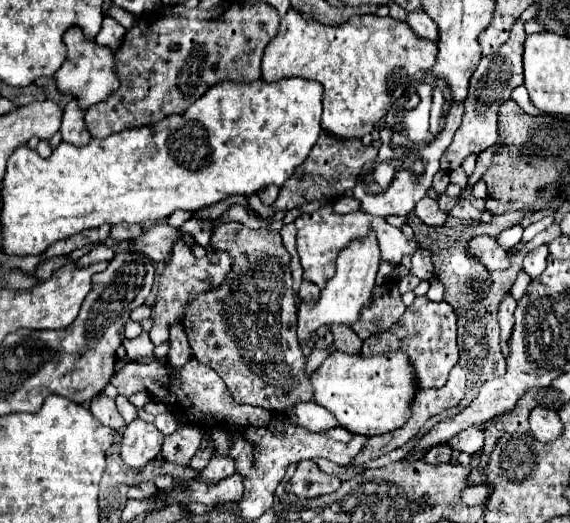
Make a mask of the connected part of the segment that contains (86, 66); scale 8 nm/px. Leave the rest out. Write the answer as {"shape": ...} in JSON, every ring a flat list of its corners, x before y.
{"shape":[[73,26,73,30,67,30,63,34,63,42,67,46,67,58,65,58,63,66,57,70,57,74,53,76,57,90,61,94,75,98,81,110,87,110,87,108,107,100,109,94,113,94,119,88,119,80,115,78,115,72,111,70,111,66,115,62,113,52,105,46,97,46,95,40,87,40,77,26]]}

